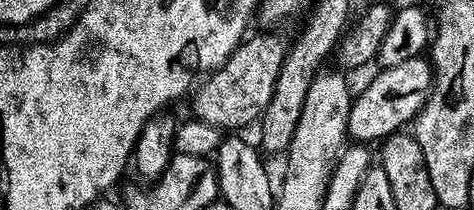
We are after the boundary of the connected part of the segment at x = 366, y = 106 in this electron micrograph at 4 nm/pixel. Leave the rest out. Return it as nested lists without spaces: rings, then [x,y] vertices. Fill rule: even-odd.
[[[426,58],[402,61],[401,65],[394,65],[392,68],[382,68],[376,70],[376,75],[363,87],[363,92],[356,94],[351,101],[349,109],[347,135],[359,145],[374,144],[374,139],[384,141],[391,135],[402,132],[406,125],[414,124],[420,109],[425,105],[425,101],[431,96],[431,84],[433,82],[433,68]]]

